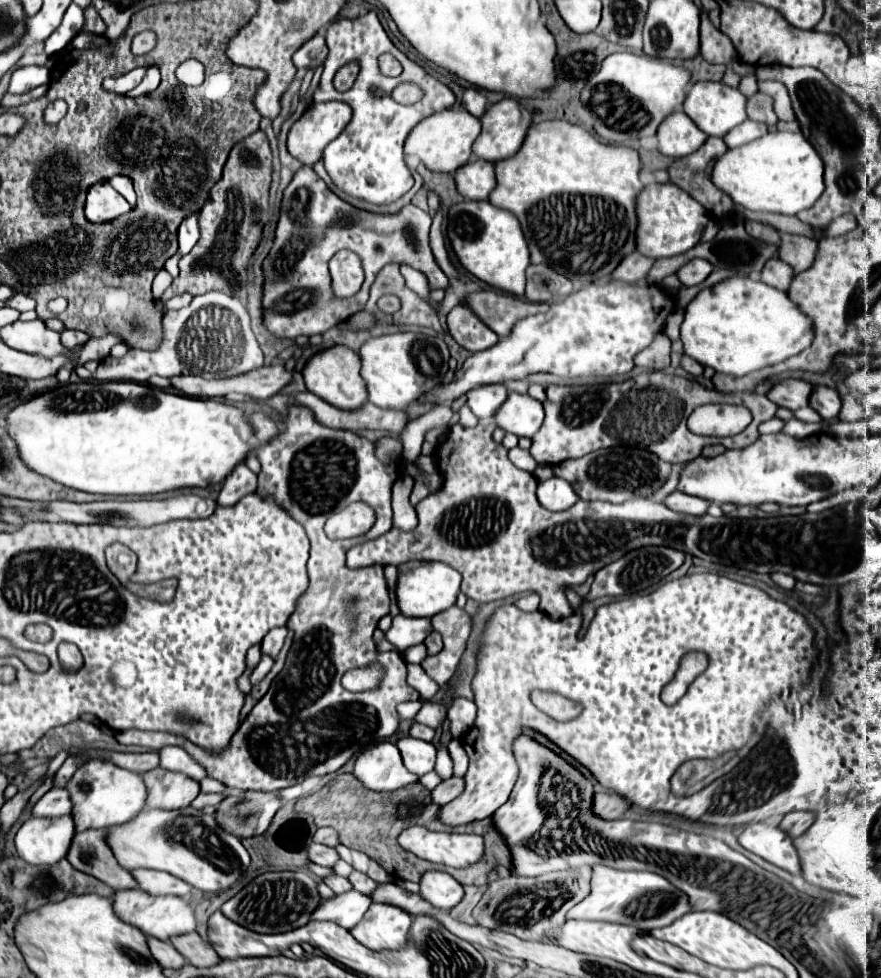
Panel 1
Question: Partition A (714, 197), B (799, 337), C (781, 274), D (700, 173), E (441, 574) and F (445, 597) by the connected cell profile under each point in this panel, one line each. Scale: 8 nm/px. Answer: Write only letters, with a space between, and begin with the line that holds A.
A D
B
C
E F

